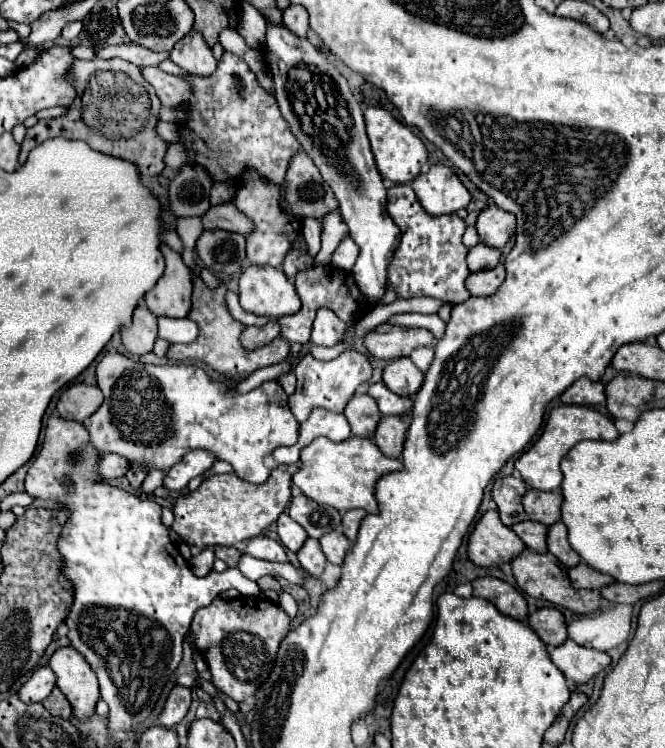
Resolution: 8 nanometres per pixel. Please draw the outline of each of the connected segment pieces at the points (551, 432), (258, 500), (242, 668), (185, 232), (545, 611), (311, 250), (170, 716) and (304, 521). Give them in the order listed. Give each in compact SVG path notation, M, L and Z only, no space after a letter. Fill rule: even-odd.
M561 405L549 413L547 425L541 433L541 437L535 441L535 445L525 451L517 461L515 469L521 473L523 481L529 489L537 491L553 491L561 485L561 469L559 461L569 453L573 445L577 445L583 439L599 439L599 441L615 441L619 437L619 431L615 429L613 421L605 415L601 415L595 409L589 409L585 405Z
M277 465L271 471L271 477L263 483L263 485L251 485L239 477L235 477L235 473L227 473L227 475L219 475L213 477L211 481L203 481L201 487L193 493L189 493L187 497L179 497L175 503L175 523L173 529L179 533L179 537L187 543L187 545L195 545L195 547L209 547L209 545L237 545L241 541L247 541L251 537L257 537L259 533L263 533L273 521L277 521L277 517L283 513L285 505L291 499L291 477L297 471L297 465Z
M217 597L211 605L201 607L195 613L189 633L195 637L195 645L209 665L213 685L241 703L247 697L253 697L269 679L277 649L289 633L289 617L277 603L263 597L239 597L231 601Z
M195 216L178 218L176 221L176 231L181 241L183 241L184 246L181 257L184 263L192 271L193 276L195 276L193 272L195 265L193 250L195 248L197 239L203 231L201 217Z
M541 607L535 613L529 615L527 619L529 627L539 635L539 639L547 645L547 647L557 647L561 643L565 643L565 617L561 615L559 609L555 607Z
M307 217L307 219L303 219L303 227L305 229L301 229L301 233L303 233L305 243L307 243L307 253L311 257L315 257L317 251L319 251L319 241L321 241L321 225L319 225L319 219Z
M175 685L167 697L167 703L165 703L161 715L159 715L159 723L163 727L173 729L187 715L189 705L191 705L191 691L187 687Z
M297 495L291 499L289 515L313 539L321 539L323 535L341 527L341 515L337 509L331 509L329 505L319 505L305 495Z

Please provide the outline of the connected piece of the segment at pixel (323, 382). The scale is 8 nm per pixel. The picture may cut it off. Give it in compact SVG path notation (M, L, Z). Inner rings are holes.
M347 349L345 353L341 353L333 361L319 361L307 353L295 365L293 373L297 375L297 391L289 397L289 407L295 415L295 419L299 419L299 423L303 423L309 417L309 413L317 407L329 409L333 413L343 413L343 409L345 409L347 401L353 397L355 389L361 383L369 381L373 369L371 369L369 357L365 353L359 353L355 349Z

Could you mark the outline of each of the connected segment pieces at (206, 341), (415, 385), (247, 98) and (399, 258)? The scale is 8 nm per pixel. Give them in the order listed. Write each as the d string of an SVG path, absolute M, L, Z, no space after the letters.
M199 277L193 281L193 307L191 307L189 317L193 321L197 321L197 325L201 329L201 333L199 333L201 337L197 337L189 345L171 345L167 357L171 361L175 361L175 359L201 359L203 363L211 365L215 371L219 371L221 375L225 375L231 381L243 381L253 371L257 371L261 367L285 361L291 349L289 349L289 343L281 335L275 341L271 341L269 345L253 349L253 351L247 351L241 347L239 337L243 335L243 331L247 327L241 321L231 317L229 309L225 307L225 293L227 293L227 287L223 283L217 289L209 289Z
M409 357L391 361L383 371L383 383L399 397L413 399L423 383L423 373L415 367Z
M225 51L213 75L193 75L189 81L163 73L159 67L145 67L143 75L155 87L163 105L189 105L189 121L181 127L183 145L191 149L189 163L205 165L213 181L239 183L237 179L245 169L257 169L267 181L283 183L287 165L301 145L283 121L273 93L263 91L241 57Z
M409 183L393 185L387 189L387 213L397 223L403 233L401 245L389 265L389 283L395 289L397 297L435 297L445 303L463 303L471 297L465 289L465 279L469 275L465 255L467 247L461 243L465 233L465 221L453 215L429 215L417 201L415 192Z

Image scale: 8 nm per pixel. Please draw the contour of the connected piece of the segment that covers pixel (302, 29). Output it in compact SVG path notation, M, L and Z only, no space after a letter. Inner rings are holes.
M289 5L287 9L283 9L283 25L289 27L295 35L305 37L309 23L307 23L307 11L303 5Z

